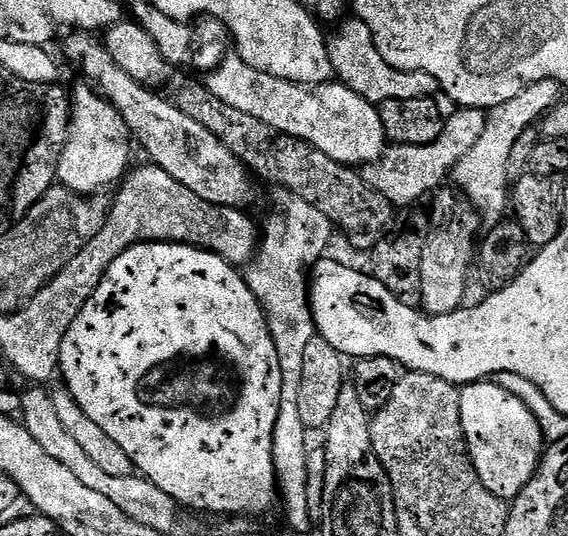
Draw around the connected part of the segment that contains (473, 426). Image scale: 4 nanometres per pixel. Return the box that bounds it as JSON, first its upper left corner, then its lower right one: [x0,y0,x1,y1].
[459,381,543,501]

